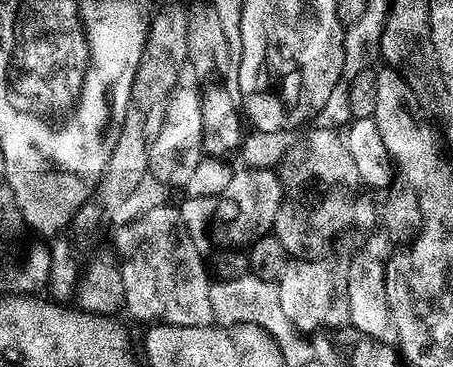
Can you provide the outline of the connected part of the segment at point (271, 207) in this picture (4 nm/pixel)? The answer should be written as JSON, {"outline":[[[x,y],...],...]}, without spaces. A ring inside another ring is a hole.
{"outline":[[[244,166],[241,171],[232,170],[231,180],[216,201],[216,213],[211,221],[209,235],[212,235],[223,249],[243,249],[255,242],[260,235],[270,232],[275,225],[277,209],[283,200],[283,183],[274,170]]]}

